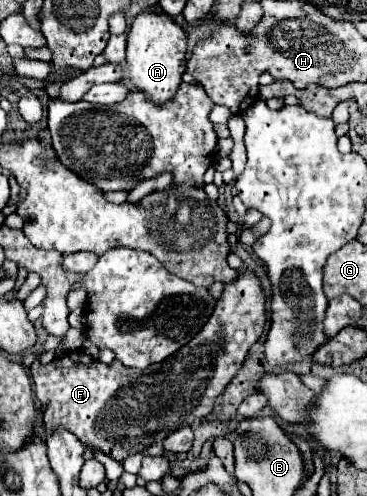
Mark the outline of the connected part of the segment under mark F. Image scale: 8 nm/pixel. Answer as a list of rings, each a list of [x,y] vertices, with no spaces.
[[[243,270],[239,272],[233,284],[225,286],[221,300],[217,302],[215,312],[209,318],[209,322],[203,326],[203,330],[179,352],[175,352],[173,356],[169,356],[159,364],[151,364],[145,370],[125,368],[119,360],[103,364],[79,350],[65,352],[65,356],[57,356],[49,364],[41,364],[41,360],[37,358],[31,364],[31,378],[35,384],[37,398],[41,400],[41,404],[47,404],[47,410],[43,414],[45,432],[49,434],[53,432],[53,428],[63,426],[69,432],[73,432],[87,448],[99,450],[117,462],[123,462],[127,456],[133,456],[137,452],[145,452],[151,444],[163,442],[165,436],[169,436],[177,428],[189,426],[193,424],[193,420],[205,418],[213,412],[215,398],[221,396],[225,386],[243,366],[249,348],[263,334],[263,326],[265,326],[265,296],[261,284],[253,272]]]

